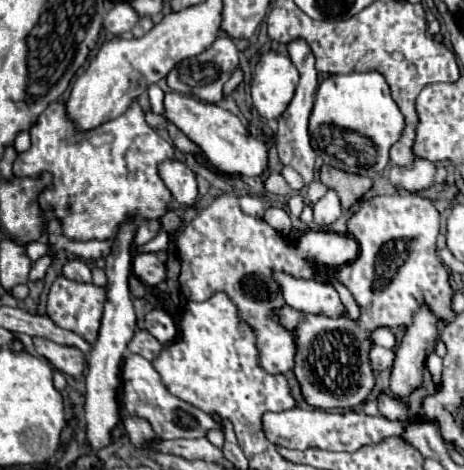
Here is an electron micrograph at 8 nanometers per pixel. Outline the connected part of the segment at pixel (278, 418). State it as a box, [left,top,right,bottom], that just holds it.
[261,408,407,452]

